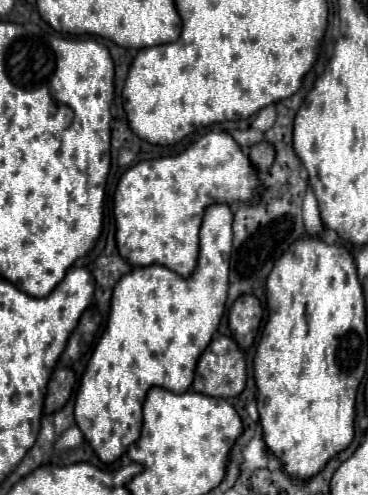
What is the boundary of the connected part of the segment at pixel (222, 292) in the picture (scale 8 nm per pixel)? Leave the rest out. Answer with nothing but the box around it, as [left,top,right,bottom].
[75,204,233,464]

